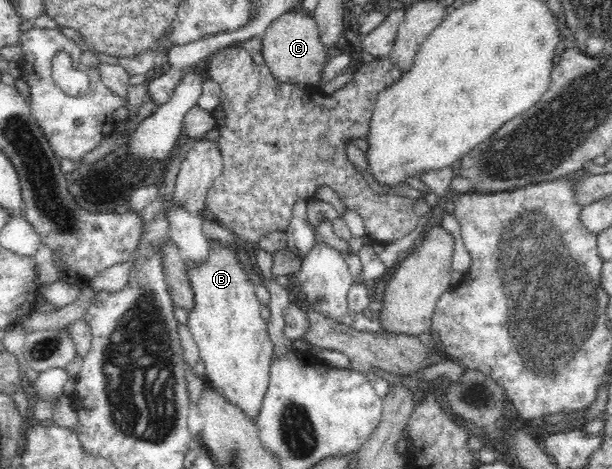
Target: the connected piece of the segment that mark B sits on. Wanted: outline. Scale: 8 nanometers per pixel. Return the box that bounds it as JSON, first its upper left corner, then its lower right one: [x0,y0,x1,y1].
[186,240,274,420]

